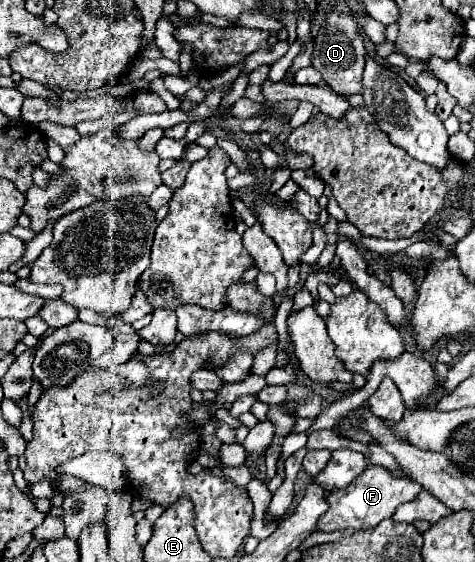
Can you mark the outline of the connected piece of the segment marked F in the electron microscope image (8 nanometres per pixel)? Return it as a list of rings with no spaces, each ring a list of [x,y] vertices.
[[[369,466],[365,474],[361,474],[353,484],[342,490],[333,491],[333,494],[327,498],[329,510],[319,518],[319,530],[321,532],[335,532],[343,528],[355,528],[363,530],[365,526],[375,526],[385,518],[391,518],[395,508],[403,502],[413,500],[421,492],[421,484],[391,474],[383,466]]]

